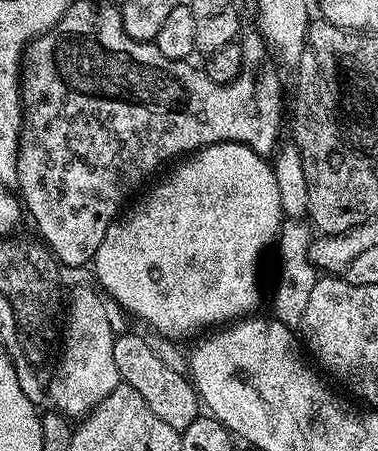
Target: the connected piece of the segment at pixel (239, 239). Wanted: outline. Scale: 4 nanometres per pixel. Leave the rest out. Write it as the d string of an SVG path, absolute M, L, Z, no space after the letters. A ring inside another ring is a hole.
M240 143L206 145L174 167L130 214L110 224L94 256L92 270L98 276L97 284L106 288L126 313L139 317L143 326L165 337L181 339L249 317L257 310L254 308L262 297L258 268L262 256L270 253L277 242L284 214L273 164Z

